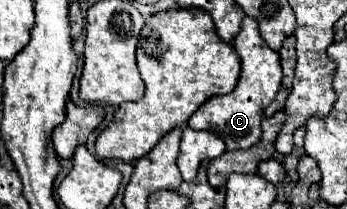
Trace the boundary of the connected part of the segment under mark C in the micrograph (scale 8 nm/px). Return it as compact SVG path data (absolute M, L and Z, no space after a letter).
M244 18L238 36L234 38L234 50L240 54L242 72L238 78L236 88L226 96L216 96L206 100L188 120L188 126L194 130L208 130L226 142L228 150L246 150L260 140L260 120L264 116L264 108L274 100L280 80L282 80L282 66L280 54L274 52L260 36L258 22L252 18Z

